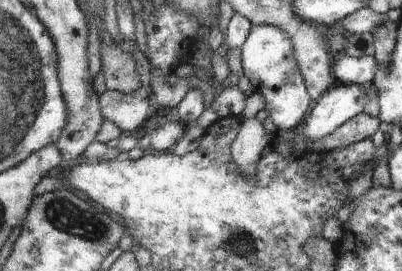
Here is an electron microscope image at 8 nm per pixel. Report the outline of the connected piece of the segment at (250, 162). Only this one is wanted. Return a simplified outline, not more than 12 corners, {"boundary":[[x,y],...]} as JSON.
{"boundary":[[241,117],[232,160],[253,177],[275,136],[257,117]]}

